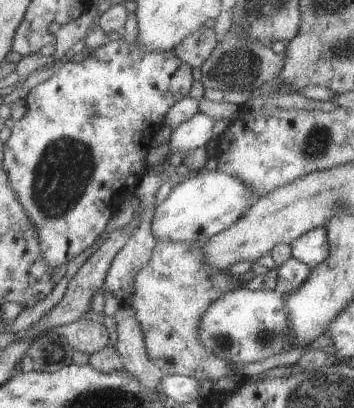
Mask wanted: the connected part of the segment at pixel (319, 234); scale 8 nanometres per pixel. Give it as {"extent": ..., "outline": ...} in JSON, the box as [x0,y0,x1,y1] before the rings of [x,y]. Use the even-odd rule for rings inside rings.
{"extent":[291,228,329,270],"outline":[[[316,228],[296,238],[291,245],[291,257],[304,262],[311,270],[319,266],[329,256],[326,230]]]}

